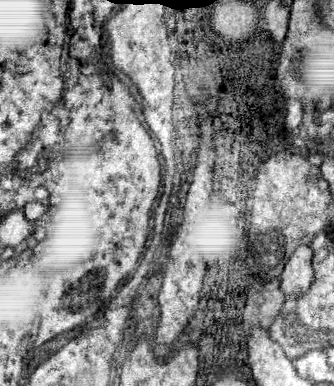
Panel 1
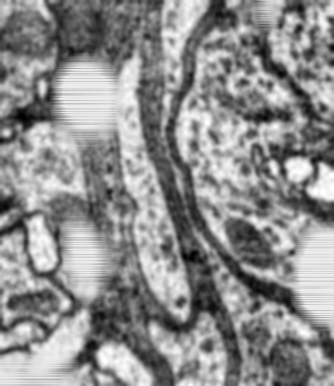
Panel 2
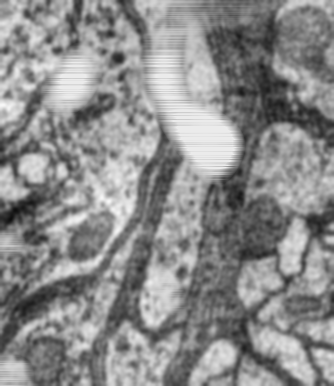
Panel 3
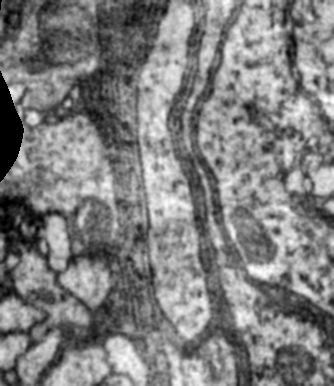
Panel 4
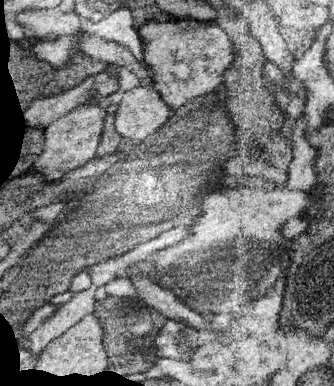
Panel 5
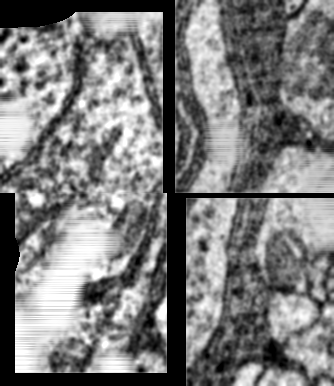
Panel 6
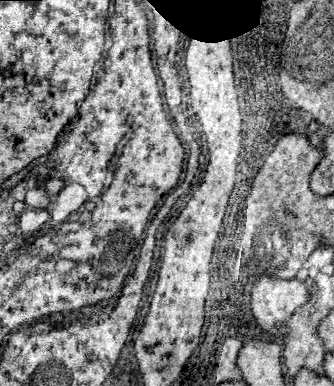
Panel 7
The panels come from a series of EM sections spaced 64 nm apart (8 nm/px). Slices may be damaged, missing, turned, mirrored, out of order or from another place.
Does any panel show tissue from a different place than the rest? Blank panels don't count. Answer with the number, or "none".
5

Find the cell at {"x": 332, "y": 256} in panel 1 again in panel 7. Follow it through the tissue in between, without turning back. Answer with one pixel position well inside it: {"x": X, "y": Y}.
{"x": 303, "y": 347}

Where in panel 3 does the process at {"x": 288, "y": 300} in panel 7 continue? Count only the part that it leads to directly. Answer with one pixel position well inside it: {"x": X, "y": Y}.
{"x": 259, "y": 278}

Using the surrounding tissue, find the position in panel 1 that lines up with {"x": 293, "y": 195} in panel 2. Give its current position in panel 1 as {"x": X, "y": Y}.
{"x": 44, "y": 238}

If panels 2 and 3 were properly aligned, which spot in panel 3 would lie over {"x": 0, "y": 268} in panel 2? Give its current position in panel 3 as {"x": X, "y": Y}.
{"x": 333, "y": 268}

